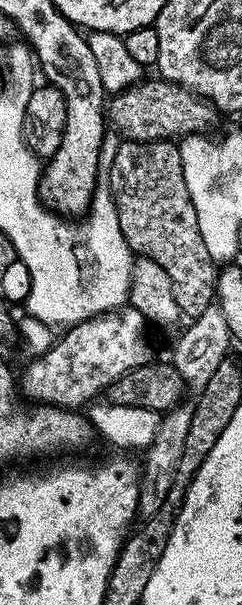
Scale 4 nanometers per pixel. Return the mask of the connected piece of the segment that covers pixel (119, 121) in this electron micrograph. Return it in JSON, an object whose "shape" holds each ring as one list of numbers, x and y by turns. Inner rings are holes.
{"shape":[[141,80,137,86,132,86,121,94,111,95,106,106,106,118,121,134,124,140,132,139,138,142,154,141,156,139,176,140,189,134,204,134,216,122,218,111,206,98,201,98,185,86,173,82]]}

